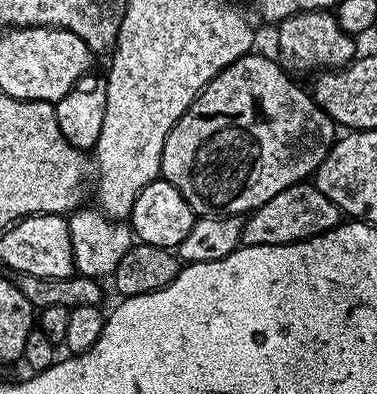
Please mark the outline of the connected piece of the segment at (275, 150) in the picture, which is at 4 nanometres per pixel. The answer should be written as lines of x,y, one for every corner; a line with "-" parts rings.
259,51
247,53
218,74
178,119
164,144
160,172
163,180
184,196
193,213
201,217
247,215
274,199
278,191
311,178
328,158
338,126
317,105
311,92
299,89
291,79
279,60
271,61

